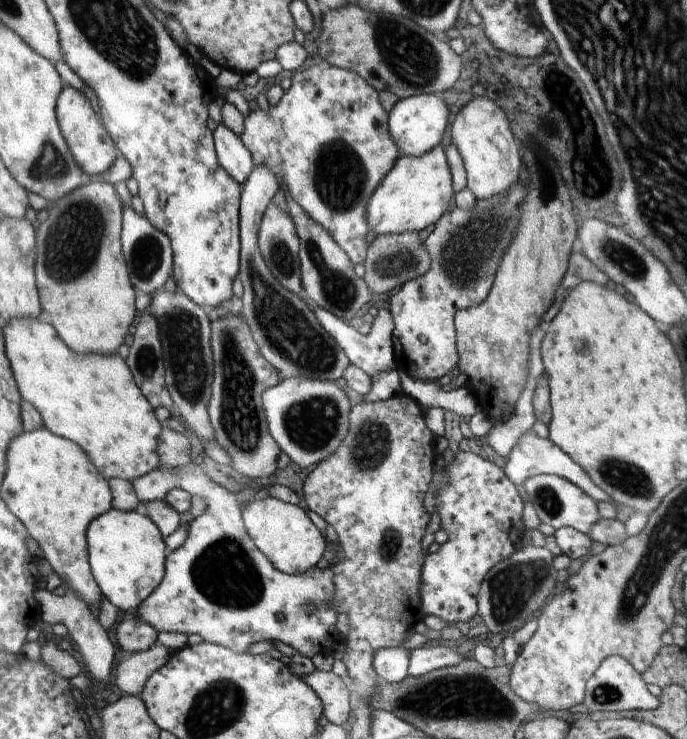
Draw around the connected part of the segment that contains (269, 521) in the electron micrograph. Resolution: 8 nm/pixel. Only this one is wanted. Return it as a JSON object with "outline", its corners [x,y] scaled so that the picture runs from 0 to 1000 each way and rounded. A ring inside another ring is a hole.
{"outline":[[[400,673],[370,675],[352,690],[354,708],[370,739],[408,774],[431,778],[457,769],[475,744],[472,720],[451,704],[438,683],[416,681]]]}

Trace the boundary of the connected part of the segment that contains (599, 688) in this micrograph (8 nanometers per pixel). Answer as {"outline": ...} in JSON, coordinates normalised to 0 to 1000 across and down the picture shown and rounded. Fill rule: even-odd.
{"outline":[[[891,886],[873,897],[868,909],[862,912],[862,917],[856,917],[847,953],[859,962],[927,961],[949,963],[961,955],[961,949],[958,943],[946,938],[934,913],[910,890]]]}

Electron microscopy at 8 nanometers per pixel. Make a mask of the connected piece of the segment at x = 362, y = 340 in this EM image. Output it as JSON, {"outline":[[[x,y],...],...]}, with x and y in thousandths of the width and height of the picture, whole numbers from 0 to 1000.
{"outline":[[[453,413],[453,419],[460,428],[460,433],[475,445],[475,449],[480,452],[492,467],[498,471],[498,475],[507,482],[511,493],[525,498],[537,509],[547,509],[553,503],[565,503],[575,498],[574,493],[574,471],[571,471],[571,449],[574,449],[574,436],[571,425],[566,418],[553,418],[543,436],[543,442],[537,452],[527,453],[515,442],[507,440],[496,430],[492,430],[486,424],[477,422],[463,413]]]}

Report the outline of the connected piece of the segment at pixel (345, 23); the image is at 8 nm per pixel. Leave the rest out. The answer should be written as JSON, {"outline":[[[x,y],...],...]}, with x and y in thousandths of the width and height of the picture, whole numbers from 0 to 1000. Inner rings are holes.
{"outline":[[[507,3],[489,14],[472,15],[466,35],[463,73],[470,81],[524,100],[541,119],[550,124],[565,123],[579,137],[655,122],[670,103],[670,74],[655,65],[648,50],[635,51],[588,22],[568,22],[559,15],[539,15],[521,4]]]}

